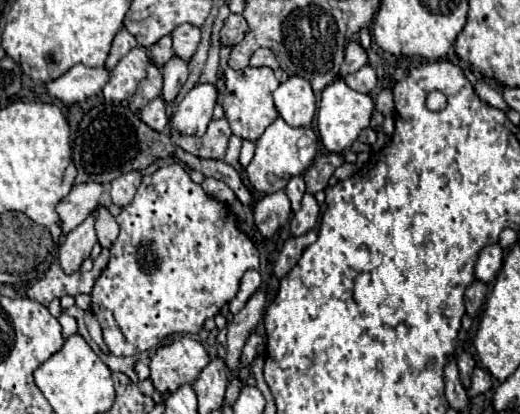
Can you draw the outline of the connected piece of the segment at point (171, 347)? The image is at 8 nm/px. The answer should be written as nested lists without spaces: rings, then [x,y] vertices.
[[[183,335],[161,345],[149,361],[149,379],[161,395],[171,395],[183,383],[193,383],[201,369],[209,363],[205,347]]]

